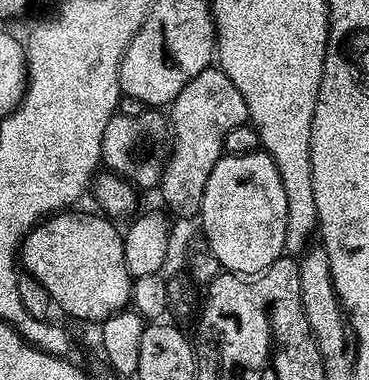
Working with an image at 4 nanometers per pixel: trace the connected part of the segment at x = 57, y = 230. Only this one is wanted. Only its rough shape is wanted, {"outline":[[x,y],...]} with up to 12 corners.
{"outline":[[56,213],[24,236],[25,272],[76,319],[132,301],[121,228]]}

